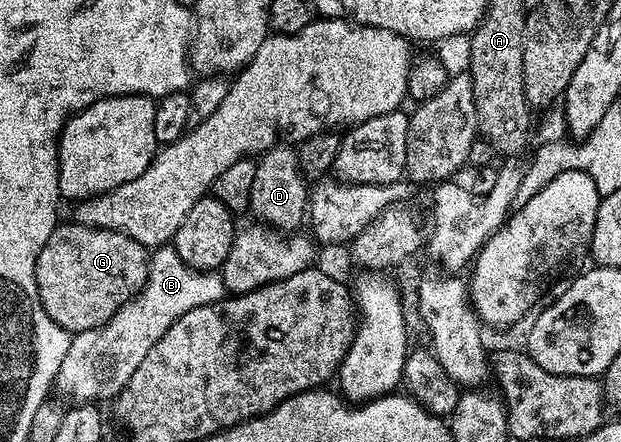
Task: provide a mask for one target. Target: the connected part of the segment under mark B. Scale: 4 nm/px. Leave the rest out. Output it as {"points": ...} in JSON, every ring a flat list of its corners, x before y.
{"points":[[173,245,157,247,150,254,146,284,140,293,135,298,129,298,102,326,85,330,71,337,68,352,64,352,64,360,60,360,58,374,54,377,54,386,56,390,59,390,57,393,59,395,67,394,68,397,74,398,70,400,78,404,93,403,98,400,94,398,100,397,101,394,113,399,126,386,132,372,136,372,136,368,140,366,140,360,144,360,144,356,148,356,148,352,152,352,156,340,160,340,160,336,164,336,164,332,168,332,172,323,180,320,180,316,184,316,184,312,197,306,210,306,213,302,220,302,227,297,227,294,228,291,222,282,221,273,212,270,197,270,184,264,184,260,180,260,180,256,174,251]]}

